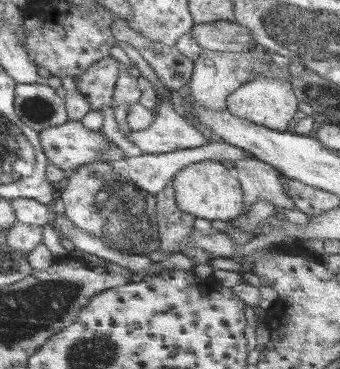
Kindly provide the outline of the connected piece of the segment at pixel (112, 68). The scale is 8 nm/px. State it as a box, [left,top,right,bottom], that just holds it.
[79,56,123,110]

